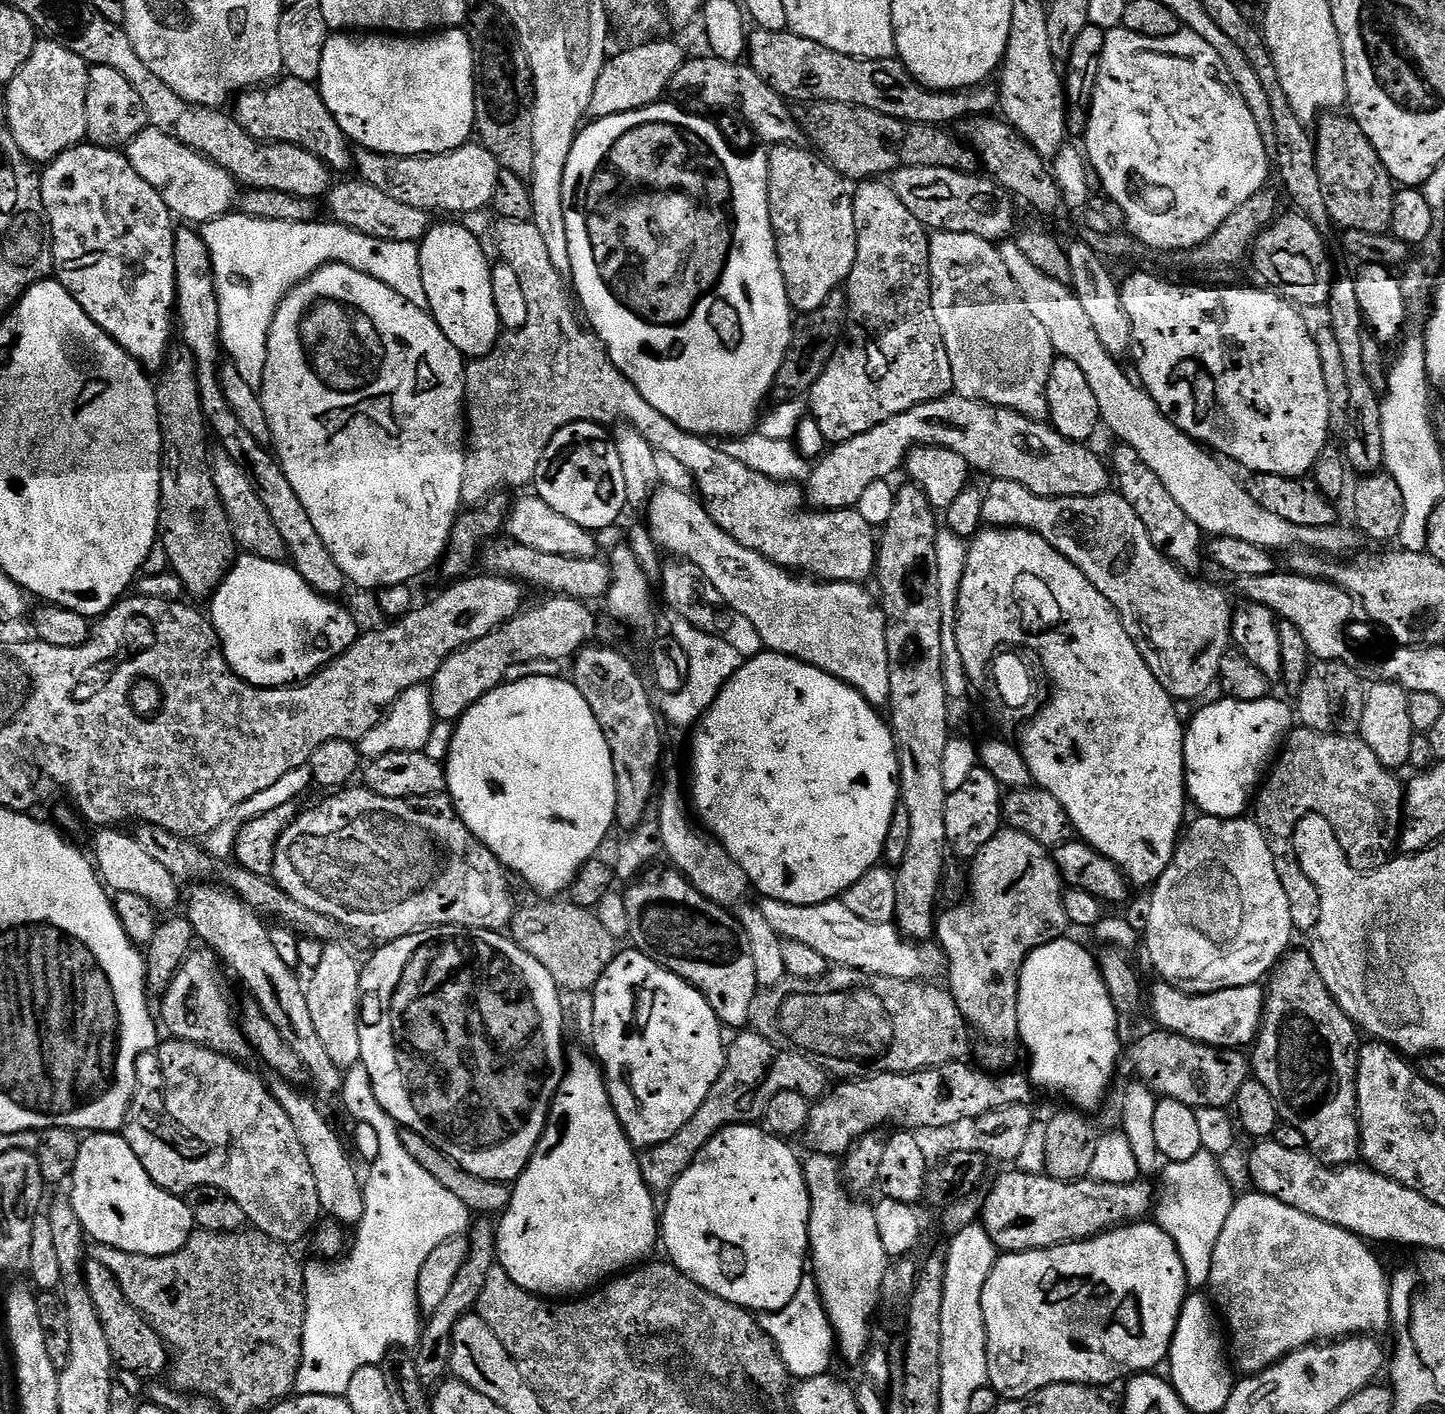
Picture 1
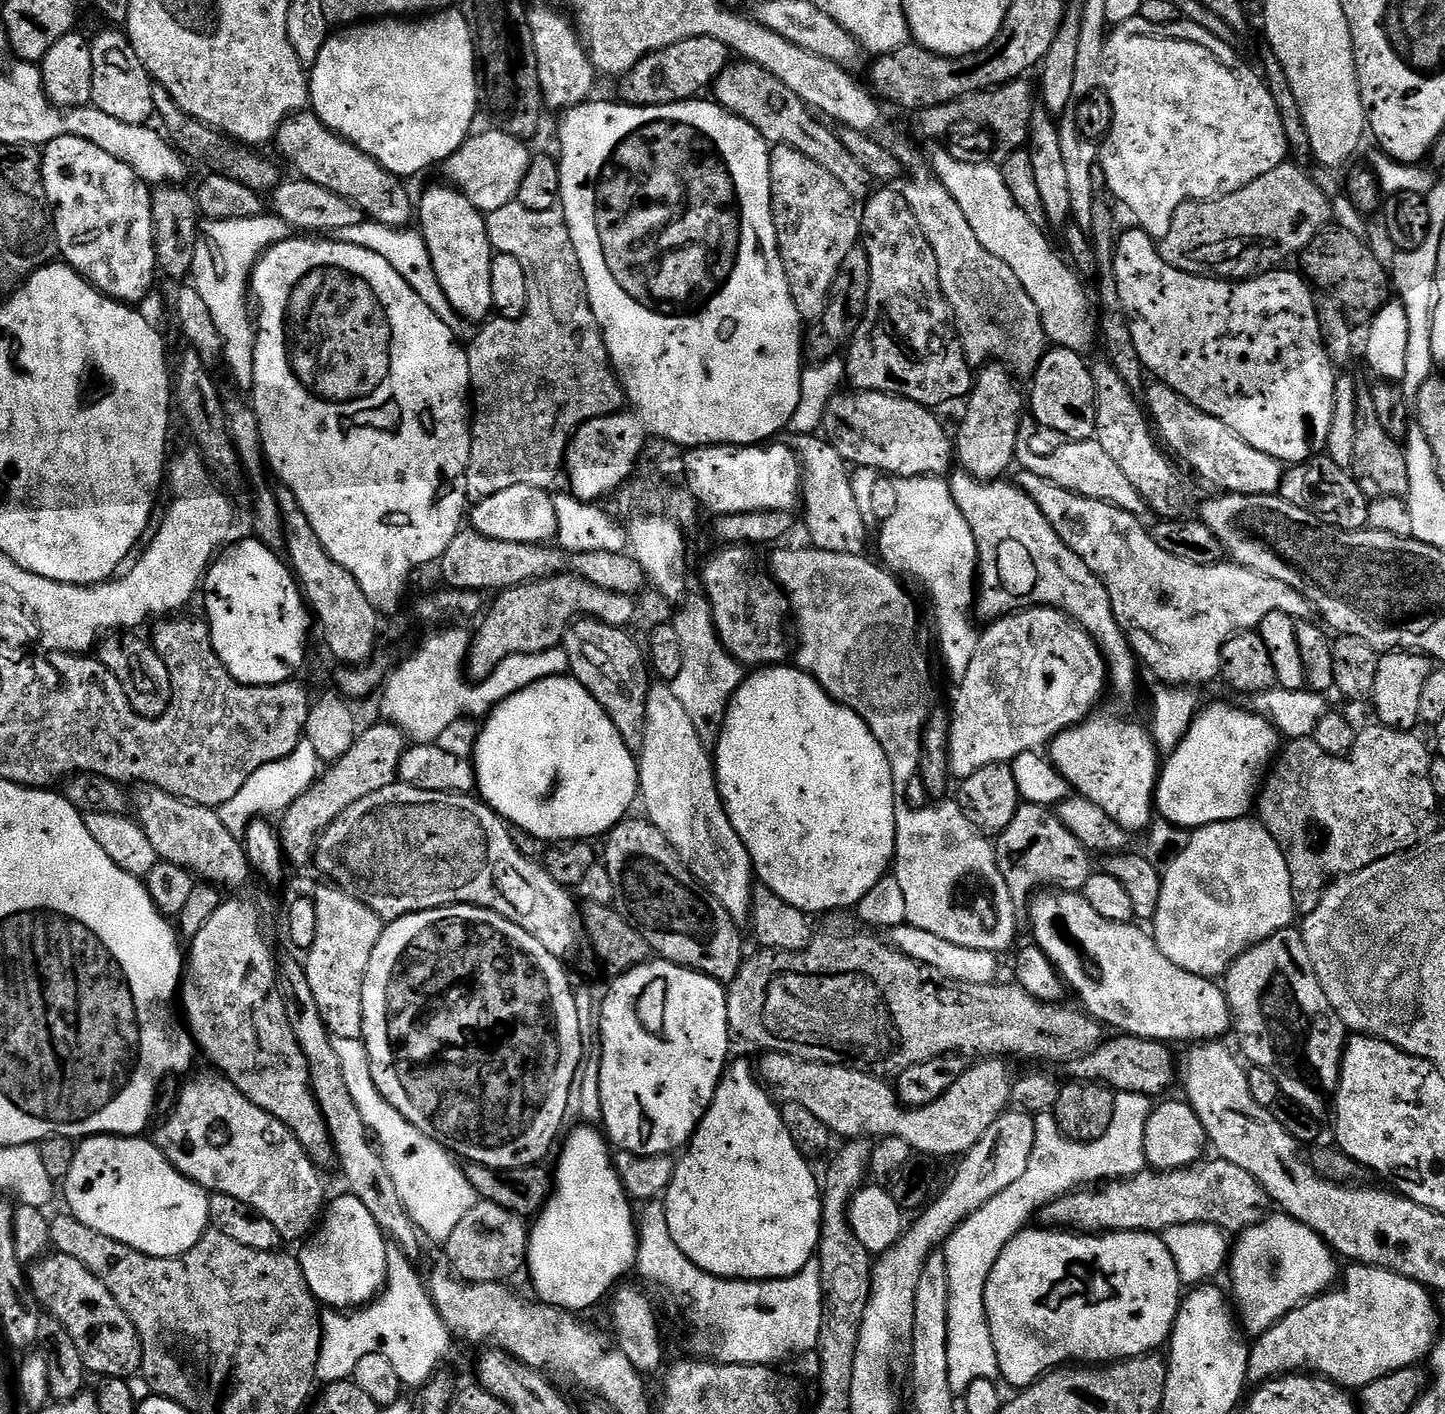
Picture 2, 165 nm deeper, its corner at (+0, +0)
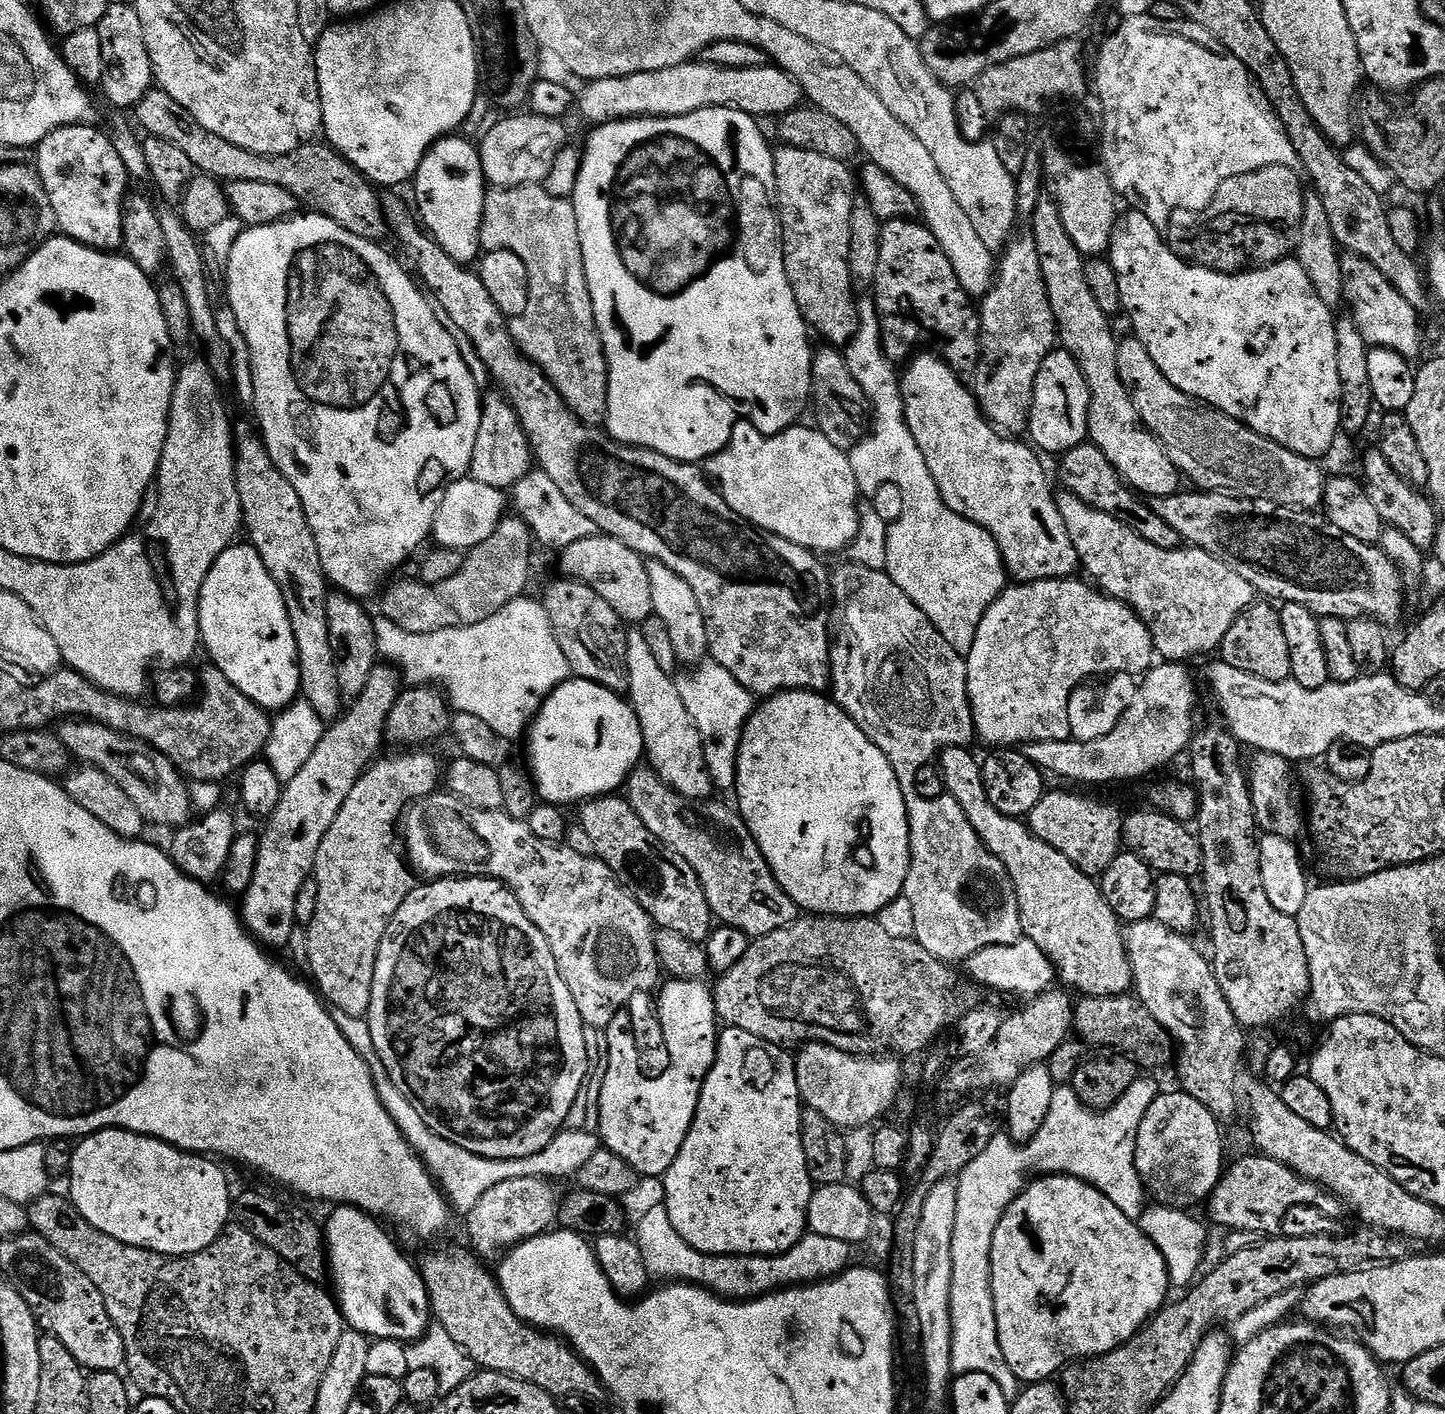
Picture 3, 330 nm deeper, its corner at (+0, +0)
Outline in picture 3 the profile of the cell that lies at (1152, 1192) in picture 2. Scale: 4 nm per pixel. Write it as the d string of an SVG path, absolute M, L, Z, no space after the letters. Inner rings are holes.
M1263 1154L1248 1156L1229 1167L1220 1177L1218 1186L1206 1201L1206 1209L1216 1224L1233 1228L1236 1232L1264 1232L1265 1237L1276 1238L1283 1231L1284 1219L1291 1208L1304 1208L1309 1204L1324 1216L1336 1220L1346 1212L1342 1201L1329 1194L1319 1184L1304 1179L1282 1162Z

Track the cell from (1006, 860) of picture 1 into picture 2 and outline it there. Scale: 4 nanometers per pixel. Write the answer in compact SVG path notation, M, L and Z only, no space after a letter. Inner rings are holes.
M1021 803L1014 818L1010 821L1010 826L1006 826L1006 830L1001 836L995 837L994 845L1002 876L1009 884L1010 894L1016 904L1020 906L1023 906L1024 903L1027 905L1033 893L1040 889L1080 892L1094 871L1093 857L1088 849L1082 846L1082 842L1078 838L1074 838L1074 834L1070 834L1070 830L1066 830L1066 826L1052 808L1043 808L1037 804Z

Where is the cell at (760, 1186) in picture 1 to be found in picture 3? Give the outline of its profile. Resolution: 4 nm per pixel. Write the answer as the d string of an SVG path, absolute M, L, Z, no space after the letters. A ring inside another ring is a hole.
M725 1027L719 1033L716 1060L704 1080L692 1125L678 1158L662 1177L670 1222L694 1250L711 1256L776 1256L806 1235L814 1181L808 1172L806 1150L802 1150L796 1062L784 1052L781 1045L754 1038L746 1030Z

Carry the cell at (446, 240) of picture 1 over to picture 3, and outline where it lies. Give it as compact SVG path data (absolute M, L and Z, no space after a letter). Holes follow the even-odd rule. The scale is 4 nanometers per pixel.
M449 134L436 141L432 148L424 155L420 168L416 171L416 204L419 219L429 236L435 240L454 262L465 266L472 266L481 259L480 231L484 225L484 198L486 195L486 181L482 168L482 158L479 147L475 143L463 140L460 134Z

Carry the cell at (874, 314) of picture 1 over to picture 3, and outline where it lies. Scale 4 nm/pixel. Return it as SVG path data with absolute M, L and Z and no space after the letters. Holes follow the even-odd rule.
M909 218L884 224L882 254L874 285L877 296L874 305L880 313L884 353L889 360L901 362L923 349L920 348L923 344L948 343L948 365L957 376L971 377L980 364L981 313L958 280L938 238L934 238L927 223L916 222Z

